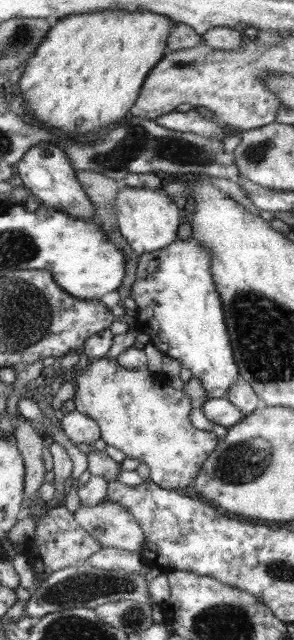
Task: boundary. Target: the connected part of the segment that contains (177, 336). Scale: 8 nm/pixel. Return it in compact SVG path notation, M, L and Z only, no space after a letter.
M192 237L184 240L176 239L176 242L157 252L140 254L136 277L129 296L138 306L133 313L136 318L135 329L150 335L149 343L157 347L163 355L178 360L182 368L191 371L192 377L200 379L208 398L222 399L231 391L237 380L241 379L239 364L224 323L224 308L210 273L211 254L212 250L208 250L208 246L202 246L199 239Z

